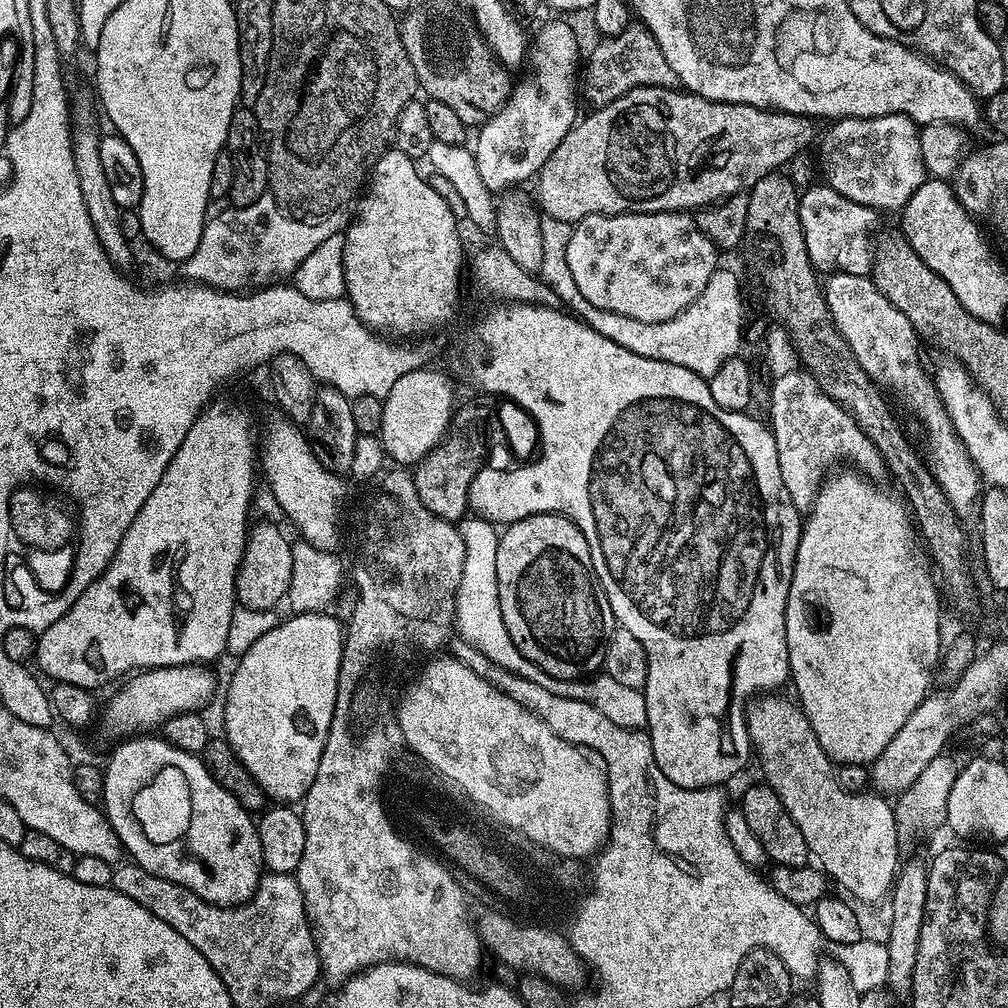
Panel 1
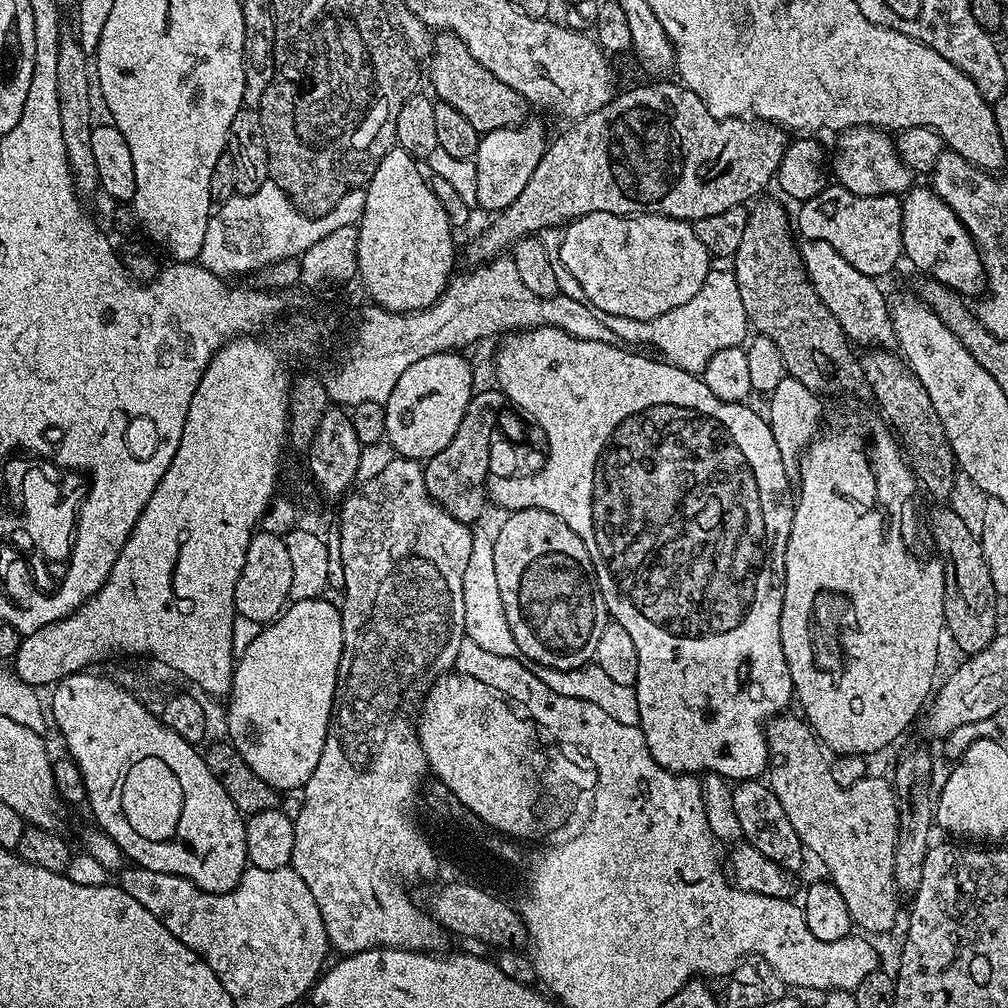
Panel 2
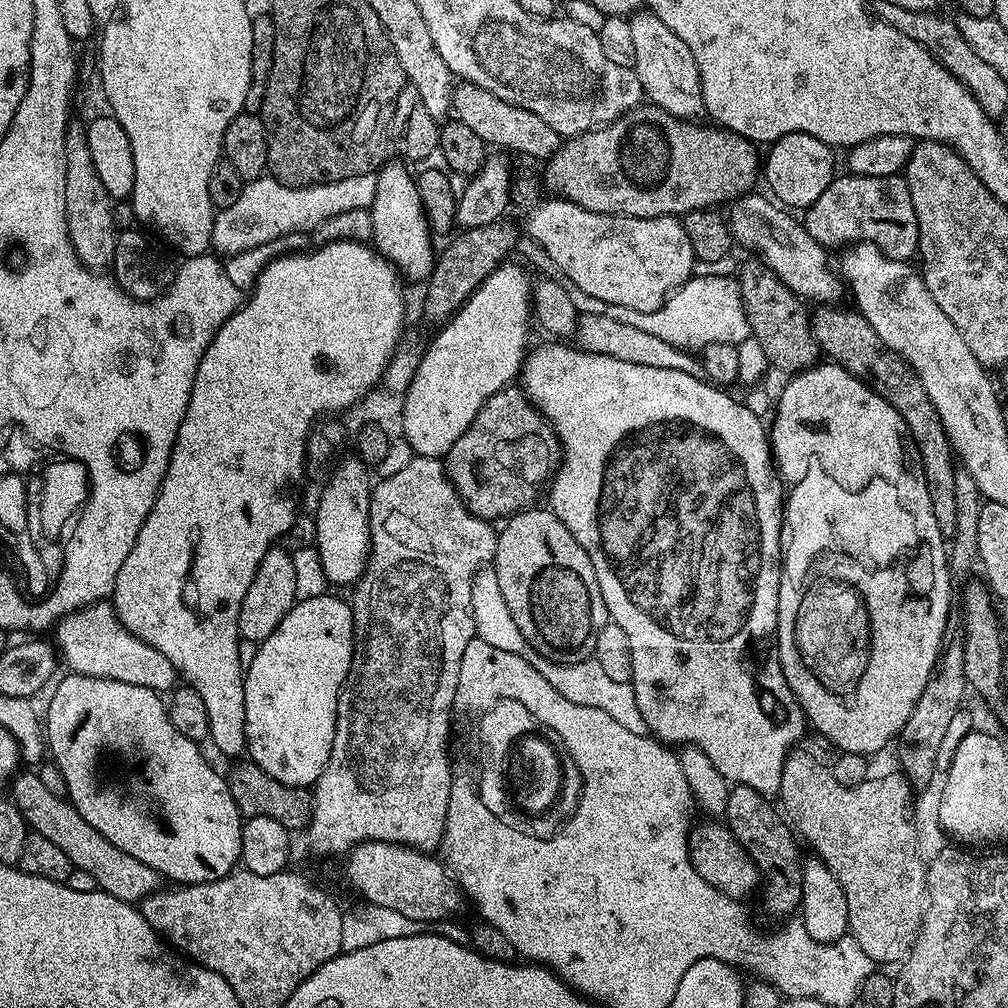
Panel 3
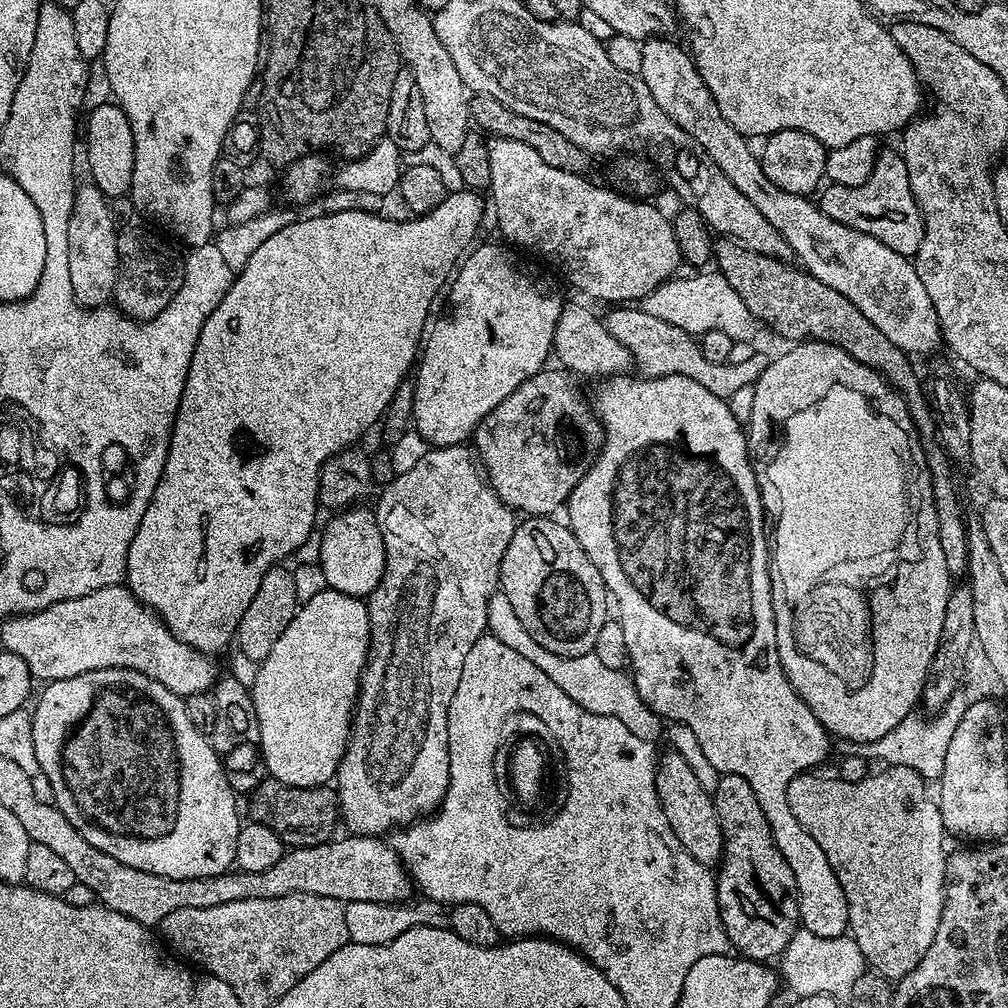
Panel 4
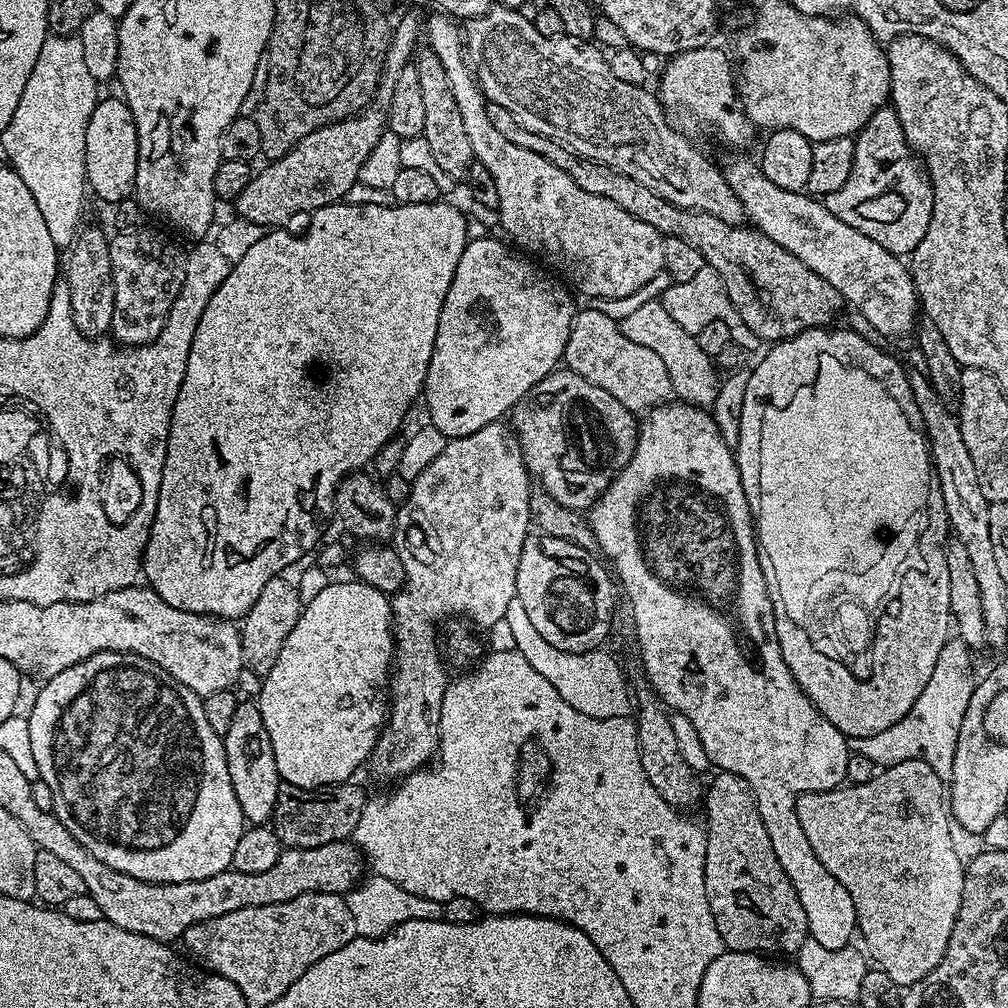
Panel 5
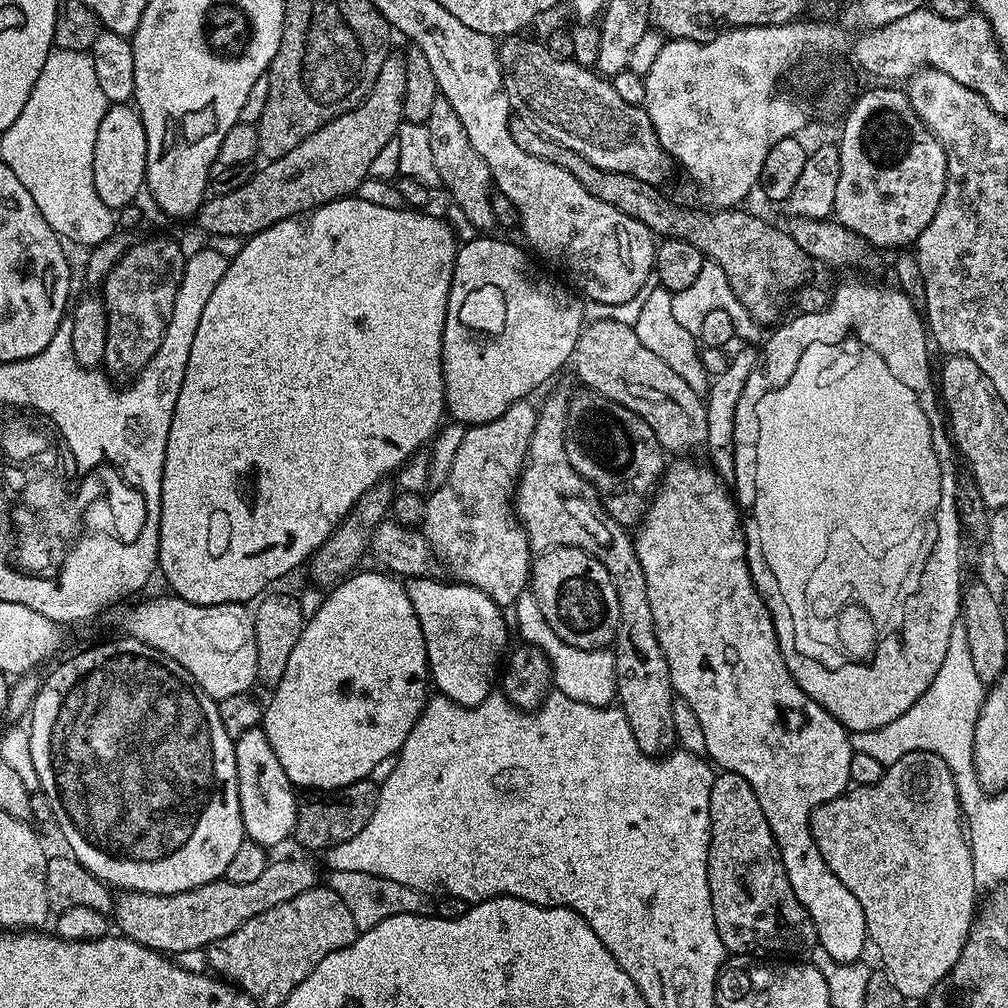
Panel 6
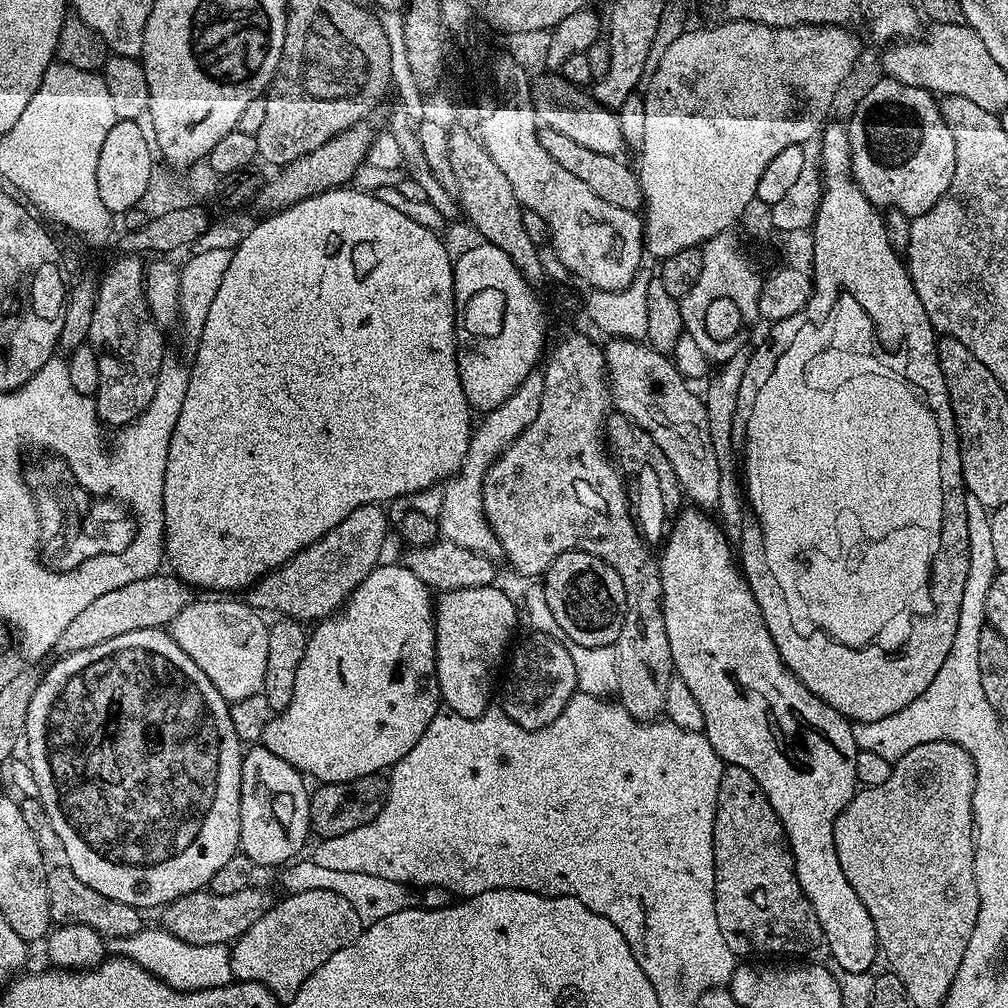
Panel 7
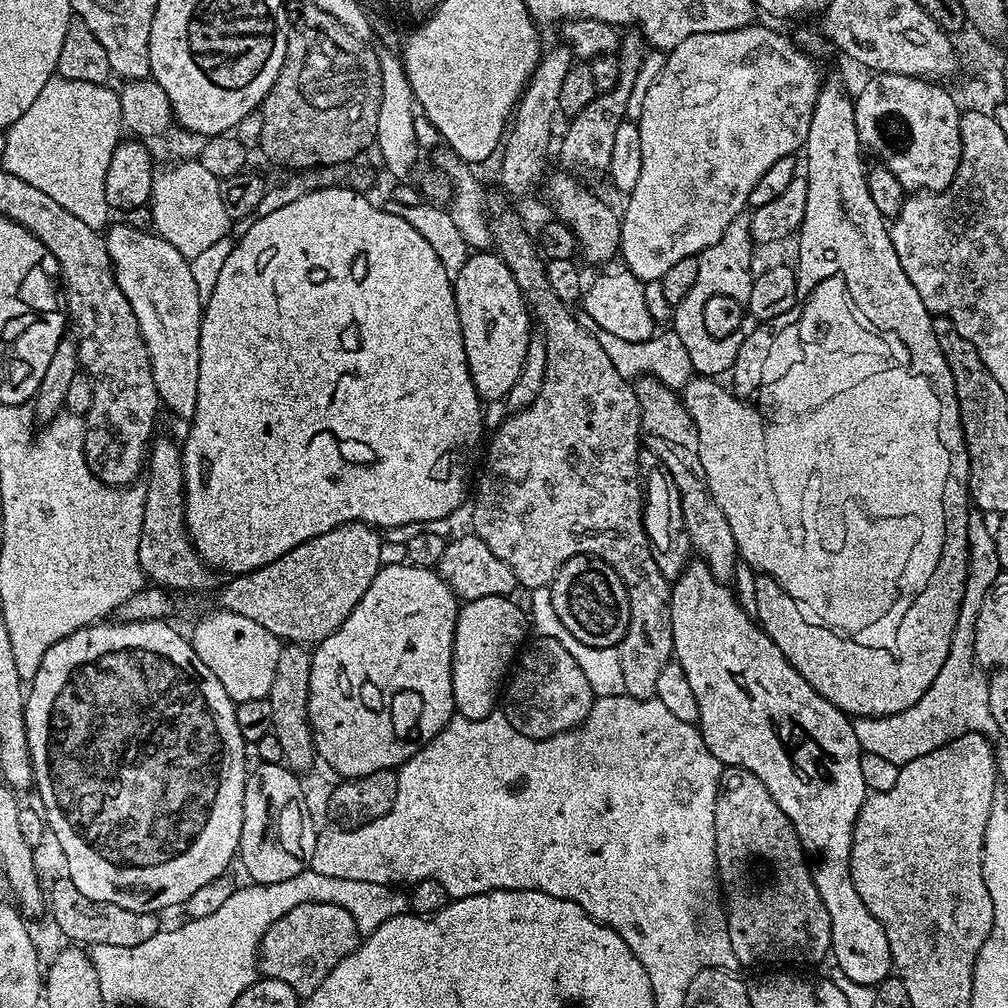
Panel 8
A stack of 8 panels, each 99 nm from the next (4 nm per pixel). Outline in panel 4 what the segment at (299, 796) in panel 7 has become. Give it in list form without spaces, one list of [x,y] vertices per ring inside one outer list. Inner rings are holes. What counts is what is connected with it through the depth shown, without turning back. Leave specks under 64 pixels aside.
[[[231,674],[217,679],[214,684],[216,701],[216,721],[210,733],[212,748],[224,763],[224,773],[230,782],[232,791],[237,794],[251,794],[265,779],[266,769],[260,758],[260,735],[258,718],[254,714],[254,702],[249,685],[243,680],[236,680]]]

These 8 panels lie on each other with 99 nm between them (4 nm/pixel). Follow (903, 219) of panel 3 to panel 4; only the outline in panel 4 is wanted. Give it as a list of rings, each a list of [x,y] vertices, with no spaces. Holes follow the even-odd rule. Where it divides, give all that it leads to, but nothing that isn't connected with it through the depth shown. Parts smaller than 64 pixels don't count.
[[[881,151],[875,158],[875,168],[866,182],[853,188],[828,186],[818,207],[834,222],[858,230],[867,236],[878,238],[890,250],[909,258],[915,257],[924,237],[924,224],[920,211],[908,186],[904,157],[899,151]]]

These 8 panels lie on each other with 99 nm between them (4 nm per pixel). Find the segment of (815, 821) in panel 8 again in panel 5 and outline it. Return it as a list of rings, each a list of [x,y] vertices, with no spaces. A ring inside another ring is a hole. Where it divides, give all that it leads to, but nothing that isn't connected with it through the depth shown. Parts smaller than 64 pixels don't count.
[[[668,402],[651,409],[639,421],[636,453],[630,458],[630,462],[624,465],[612,485],[598,497],[587,516],[586,523],[592,530],[595,547],[597,549],[600,547],[612,559],[612,564],[616,567],[615,579],[618,584],[620,579],[620,584],[628,595],[628,604],[632,607],[632,622],[636,626],[636,644],[640,647],[640,660],[644,663],[644,672],[648,675],[653,690],[657,692],[653,693],[665,708],[690,718],[705,746],[706,754],[719,771],[738,774],[746,778],[746,782],[750,782],[754,790],[754,798],[758,802],[758,814],[762,814],[762,826],[766,826],[766,834],[770,834],[770,846],[774,846],[774,854],[778,854],[778,862],[782,862],[794,886],[798,902],[802,902],[802,910],[806,910],[809,937],[822,942],[826,950],[849,947],[858,932],[854,898],[850,898],[850,894],[846,894],[846,886],[842,886],[842,882],[838,882],[838,878],[834,878],[834,874],[830,874],[830,870],[826,870],[826,866],[818,862],[818,854],[814,854],[814,846],[810,846],[806,833],[802,831],[802,822],[798,822],[796,800],[807,792],[829,792],[832,788],[841,787],[847,781],[846,762],[850,755],[850,740],[813,706],[807,694],[796,685],[795,678],[790,674],[782,658],[775,628],[774,610],[768,597],[764,571],[756,553],[754,509],[744,493],[740,481],[740,468],[736,465],[733,449],[723,441],[722,434],[713,420],[713,413],[687,402]]]

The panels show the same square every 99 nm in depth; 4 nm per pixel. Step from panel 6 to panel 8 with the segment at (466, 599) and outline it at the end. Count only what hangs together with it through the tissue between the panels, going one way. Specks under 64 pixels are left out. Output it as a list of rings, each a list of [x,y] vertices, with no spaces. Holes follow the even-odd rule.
[[[487,596],[459,605],[452,655],[452,685],[459,715],[477,720],[486,718],[497,707],[502,681],[525,643],[526,612],[514,601],[506,596]]]

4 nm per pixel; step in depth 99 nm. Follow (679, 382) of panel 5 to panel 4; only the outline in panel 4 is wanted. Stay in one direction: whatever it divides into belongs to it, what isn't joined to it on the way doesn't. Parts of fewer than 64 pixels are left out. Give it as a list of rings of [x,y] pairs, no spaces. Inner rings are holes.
[[[616,306],[612,313],[606,316],[606,327],[621,346],[632,357],[635,371],[641,377],[651,378],[654,376],[685,376],[698,386],[706,386],[710,394],[729,398],[736,390],[748,385],[755,385],[756,380],[766,370],[769,357],[763,356],[760,350],[753,351],[750,358],[741,365],[711,364],[702,358],[702,350],[699,343],[689,333],[681,328],[675,328],[672,324],[652,316],[649,312],[636,306]]]

